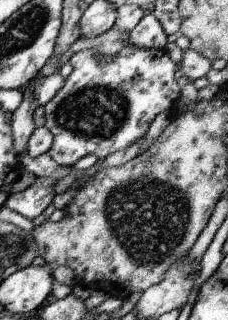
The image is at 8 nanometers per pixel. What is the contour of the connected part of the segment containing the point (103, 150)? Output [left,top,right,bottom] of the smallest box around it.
[43,45,180,167]

